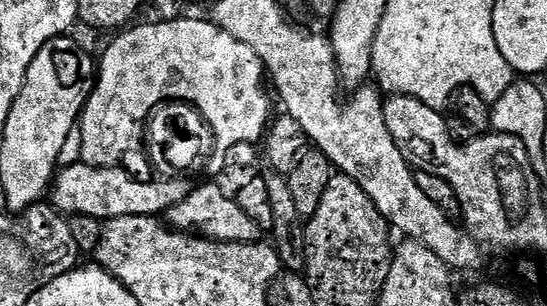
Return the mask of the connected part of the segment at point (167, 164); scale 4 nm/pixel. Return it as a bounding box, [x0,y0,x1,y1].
[144,102,214,180]

